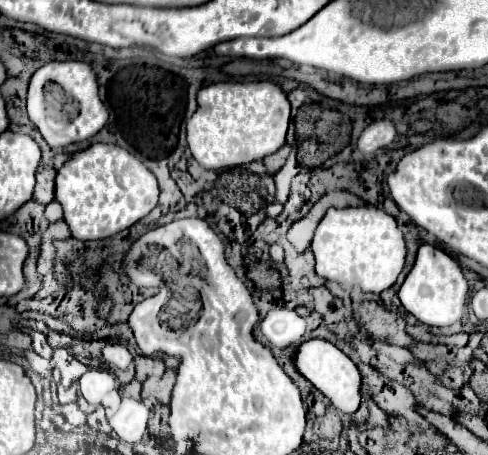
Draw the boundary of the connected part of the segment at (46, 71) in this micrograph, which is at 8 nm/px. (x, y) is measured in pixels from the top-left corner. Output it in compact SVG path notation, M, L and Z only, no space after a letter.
M50 61L40 67L28 87L28 117L52 149L94 137L108 121L108 111L98 97L98 81L88 63Z

